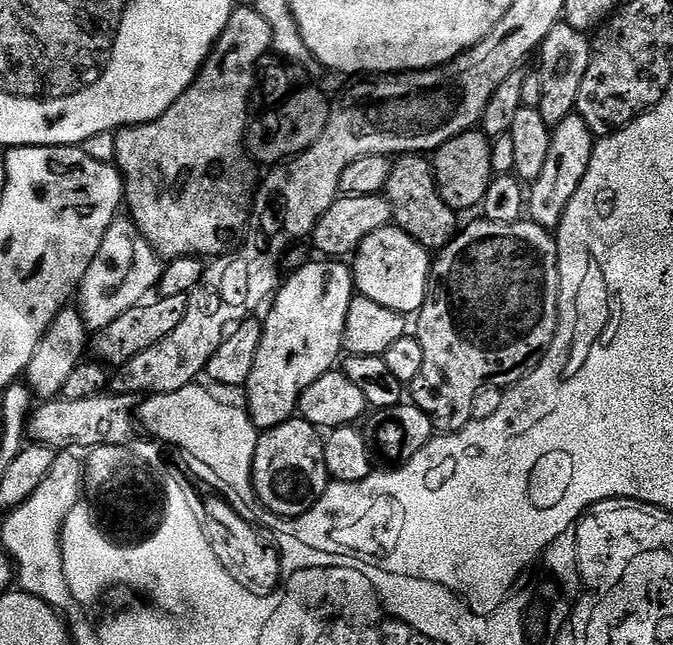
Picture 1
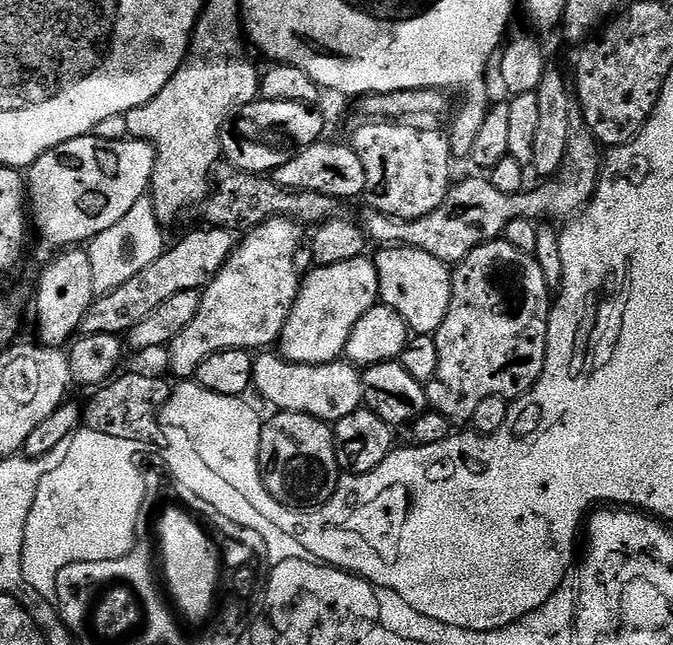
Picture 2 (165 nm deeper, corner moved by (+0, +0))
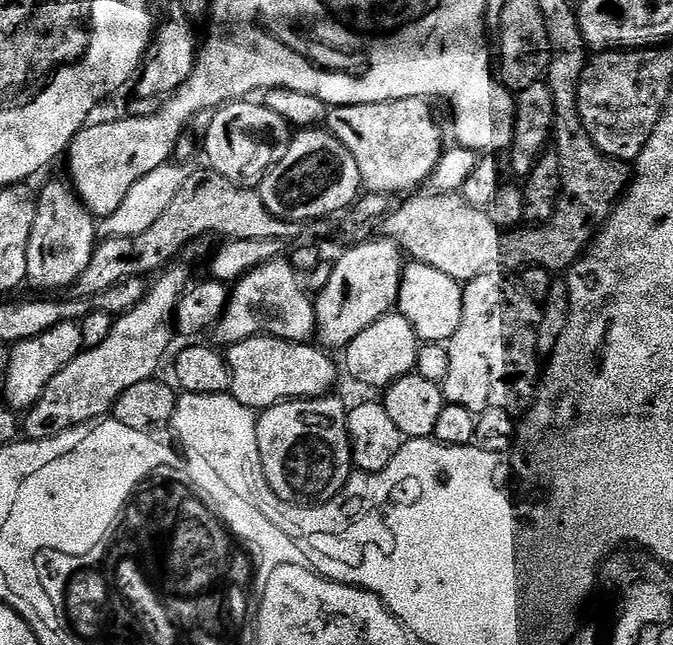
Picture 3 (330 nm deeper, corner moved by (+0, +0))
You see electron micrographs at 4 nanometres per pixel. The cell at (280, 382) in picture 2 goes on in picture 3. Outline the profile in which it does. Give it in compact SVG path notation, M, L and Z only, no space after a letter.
M259 335L231 345L226 355L232 371L230 394L253 410L273 408L285 400L326 396L335 389L336 364L323 347L312 342L293 344L290 340Z

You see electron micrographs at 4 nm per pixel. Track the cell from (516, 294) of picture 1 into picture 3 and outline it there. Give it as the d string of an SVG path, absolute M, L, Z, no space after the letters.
M488 272L463 285L462 322L452 339L447 341L450 374L446 374L442 385L445 401L466 406L466 410L477 414L491 408L511 409L516 403L527 405L535 397L542 376L542 357L538 352L541 305L522 283L514 282L508 276L511 275Z

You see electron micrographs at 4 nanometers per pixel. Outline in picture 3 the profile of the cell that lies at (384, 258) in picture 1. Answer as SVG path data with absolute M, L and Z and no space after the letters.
M405 263L404 272L400 276L398 311L406 318L406 322L410 322L410 326L414 326L417 340L430 344L443 344L451 340L462 322L463 301L461 281L442 274L442 270L434 270L434 266Z

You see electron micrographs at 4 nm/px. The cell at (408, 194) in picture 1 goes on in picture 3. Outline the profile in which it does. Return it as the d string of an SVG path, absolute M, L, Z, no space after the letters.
M422 96L402 98L377 104L342 104L329 107L326 121L327 131L338 137L342 146L354 154L354 162L358 162L358 174L363 191L368 194L389 194L388 192L411 193L421 184L427 185L432 177L434 166L438 166L440 157L446 151L446 143L440 137L440 128L432 117L432 108Z

